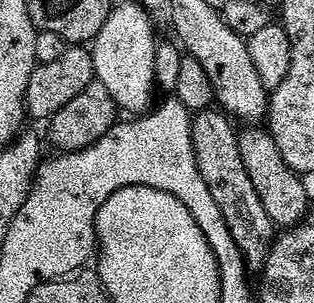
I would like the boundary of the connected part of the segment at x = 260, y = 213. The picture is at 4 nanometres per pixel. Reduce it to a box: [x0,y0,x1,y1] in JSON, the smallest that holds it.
[191,110,277,270]

